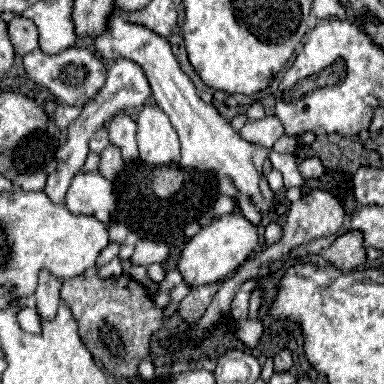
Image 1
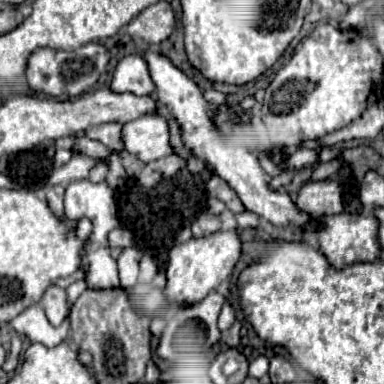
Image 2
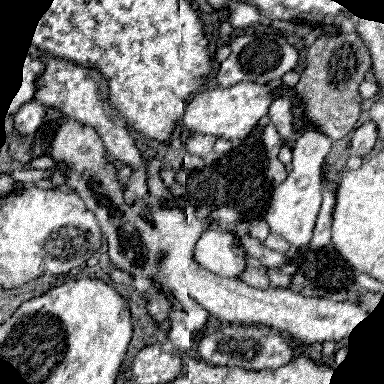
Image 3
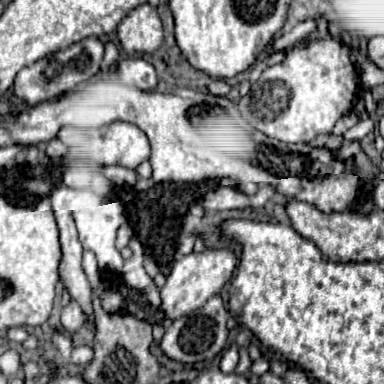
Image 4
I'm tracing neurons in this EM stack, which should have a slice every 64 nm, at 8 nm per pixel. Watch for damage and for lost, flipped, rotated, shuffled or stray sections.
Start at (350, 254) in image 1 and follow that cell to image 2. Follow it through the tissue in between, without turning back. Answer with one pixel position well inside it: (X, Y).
(346, 239)

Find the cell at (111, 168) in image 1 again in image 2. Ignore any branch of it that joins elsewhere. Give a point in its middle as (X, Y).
(98, 174)

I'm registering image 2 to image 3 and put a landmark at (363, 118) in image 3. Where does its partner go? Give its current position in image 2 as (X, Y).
(69, 327)

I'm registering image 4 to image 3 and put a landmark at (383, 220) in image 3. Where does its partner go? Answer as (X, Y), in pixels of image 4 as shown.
(15, 244)

